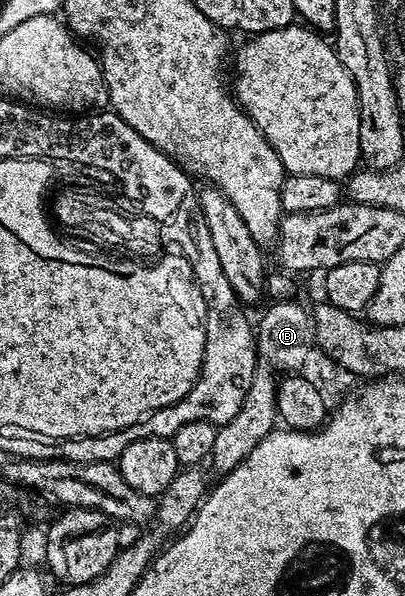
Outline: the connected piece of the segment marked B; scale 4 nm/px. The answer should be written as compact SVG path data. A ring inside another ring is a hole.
M297 300L273 301L272 307L260 318L260 326L255 327L256 336L256 375L250 384L250 392L246 392L246 400L242 400L242 408L238 408L234 420L219 427L214 436L214 448L210 466L223 476L232 471L267 434L278 426L276 413L276 384L279 372L300 372L305 368L304 361L308 353L314 350L313 315L309 307L304 307Z

